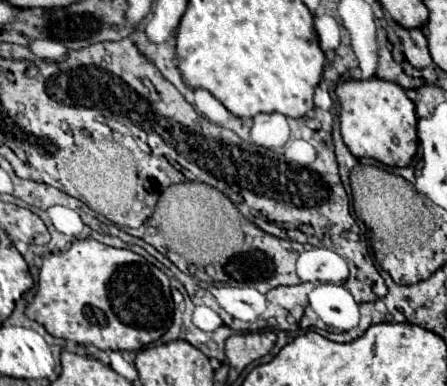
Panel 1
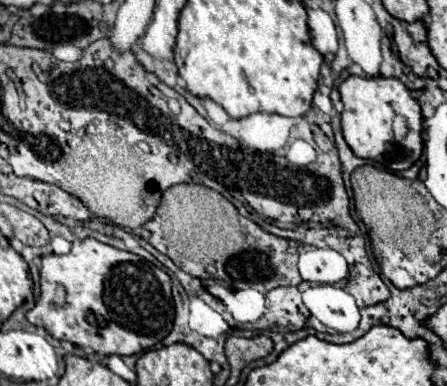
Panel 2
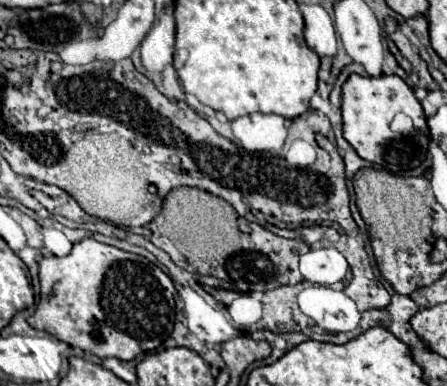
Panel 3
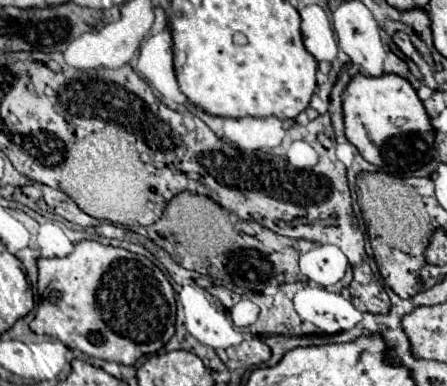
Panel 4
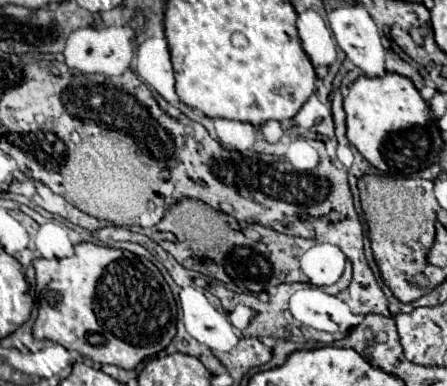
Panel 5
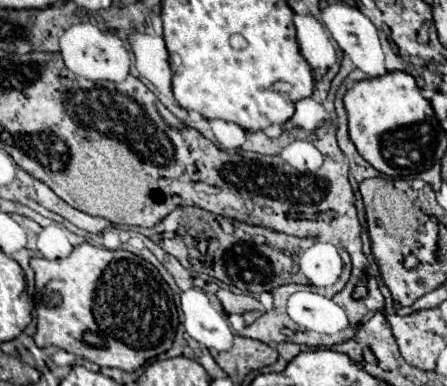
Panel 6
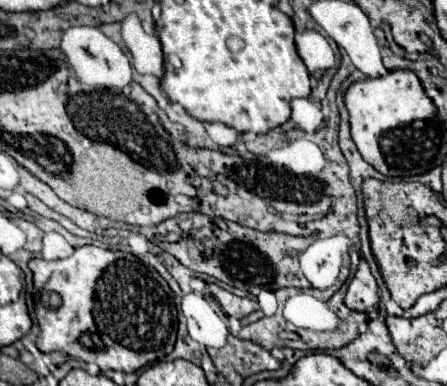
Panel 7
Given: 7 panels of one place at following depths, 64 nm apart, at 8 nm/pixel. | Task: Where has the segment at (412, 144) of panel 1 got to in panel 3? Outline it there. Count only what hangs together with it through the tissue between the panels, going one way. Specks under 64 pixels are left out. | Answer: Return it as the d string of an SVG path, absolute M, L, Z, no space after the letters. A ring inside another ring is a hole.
M352 74L342 86L342 120L344 120L344 138L358 152L360 158L380 164L392 174L404 174L418 168L428 156L430 130L426 124L424 110L414 96L412 88L400 76L360 76ZM396 114L406 114L414 120L414 134L400 134L390 130L390 122Z

